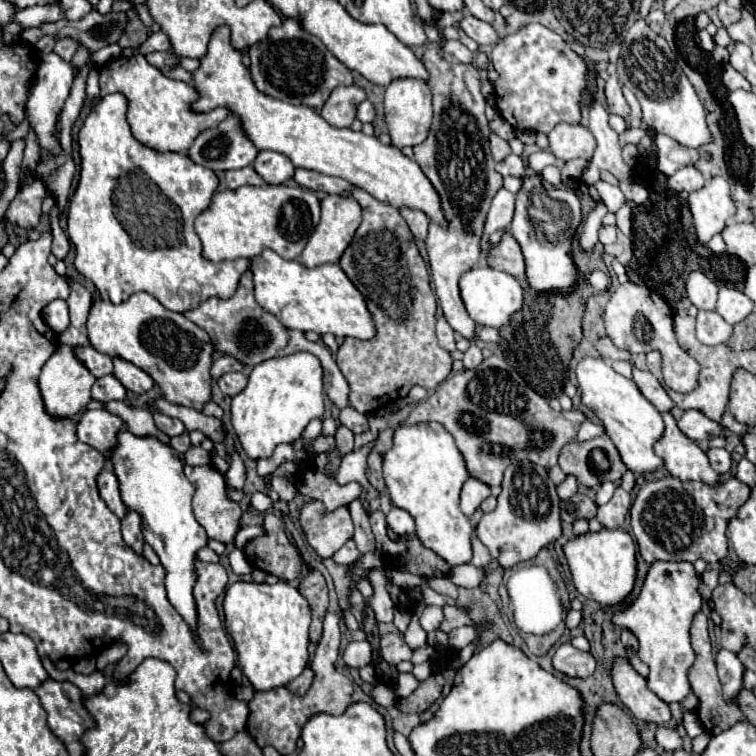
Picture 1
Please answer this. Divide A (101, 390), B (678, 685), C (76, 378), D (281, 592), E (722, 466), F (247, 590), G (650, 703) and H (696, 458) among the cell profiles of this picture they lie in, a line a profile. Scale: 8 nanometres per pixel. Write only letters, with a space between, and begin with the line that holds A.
A
B
C
D F
E
G
H

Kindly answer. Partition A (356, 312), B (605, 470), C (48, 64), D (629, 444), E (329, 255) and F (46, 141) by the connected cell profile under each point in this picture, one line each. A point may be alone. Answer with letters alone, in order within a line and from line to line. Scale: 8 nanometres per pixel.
A
B
C F
D
E

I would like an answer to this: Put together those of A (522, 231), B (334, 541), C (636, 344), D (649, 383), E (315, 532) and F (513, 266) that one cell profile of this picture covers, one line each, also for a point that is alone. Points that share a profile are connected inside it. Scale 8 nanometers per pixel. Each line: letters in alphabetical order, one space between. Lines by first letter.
A
B E
C
D
F

